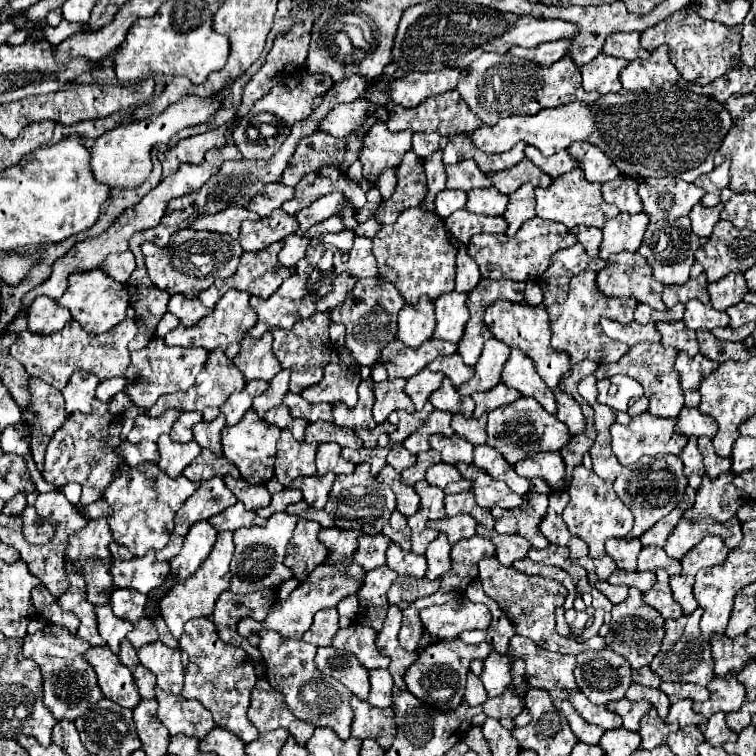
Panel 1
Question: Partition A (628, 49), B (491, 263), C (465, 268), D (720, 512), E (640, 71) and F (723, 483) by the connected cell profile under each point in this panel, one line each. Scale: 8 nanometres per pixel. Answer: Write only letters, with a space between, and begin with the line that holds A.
A
B
C
D F
E

